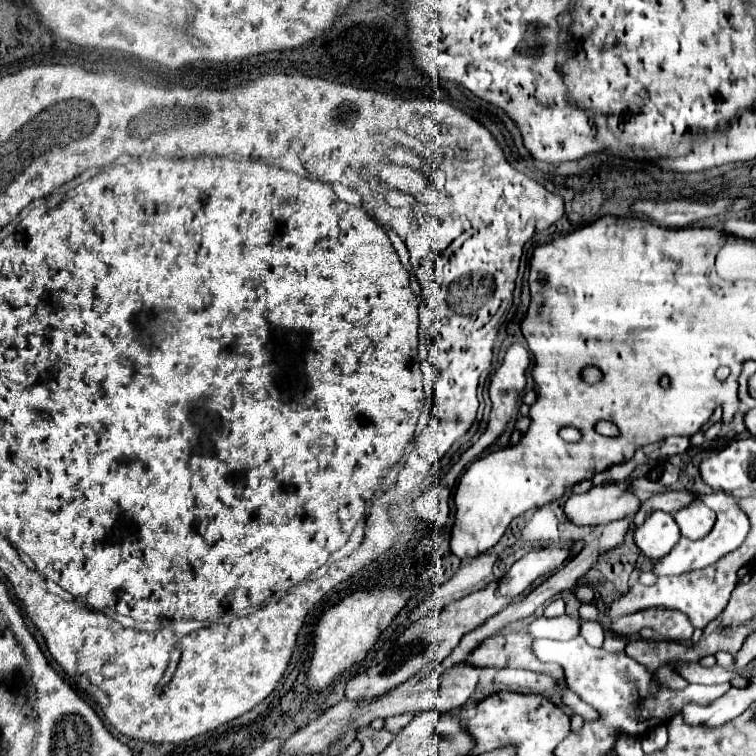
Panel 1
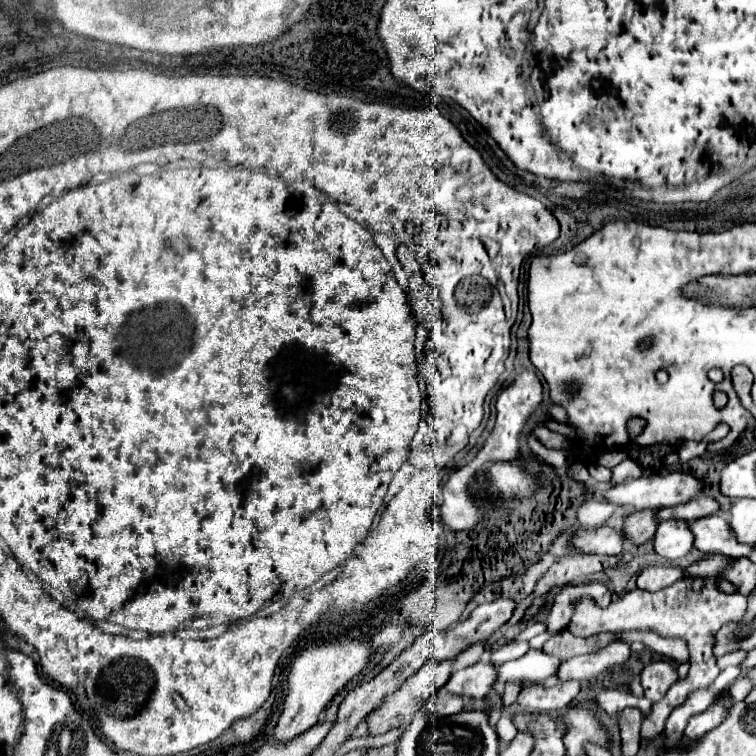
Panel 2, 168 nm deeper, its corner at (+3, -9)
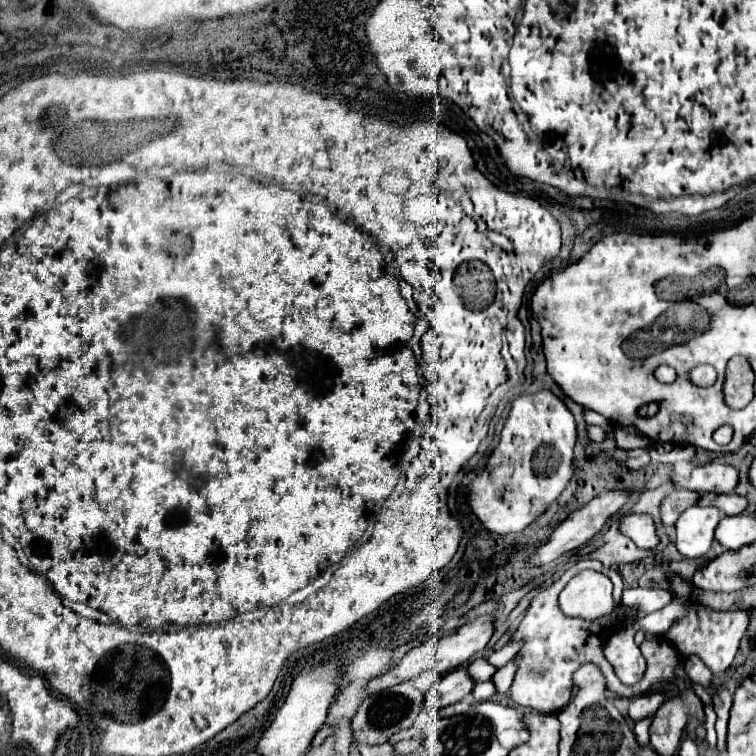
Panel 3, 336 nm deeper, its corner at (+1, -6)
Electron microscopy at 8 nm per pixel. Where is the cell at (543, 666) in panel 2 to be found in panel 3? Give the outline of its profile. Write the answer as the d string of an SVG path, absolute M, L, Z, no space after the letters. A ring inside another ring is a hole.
M492 681L478 683L478 685L474 687L474 691L472 691L472 697L474 697L476 703L482 703L482 701L486 701L486 699L492 697L492 695L494 695L494 683L492 683Z

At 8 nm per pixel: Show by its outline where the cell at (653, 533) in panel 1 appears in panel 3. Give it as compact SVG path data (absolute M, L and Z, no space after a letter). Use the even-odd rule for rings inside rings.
M690 507L676 521L676 547L688 559L708 553L714 543L714 529L724 513L716 507Z

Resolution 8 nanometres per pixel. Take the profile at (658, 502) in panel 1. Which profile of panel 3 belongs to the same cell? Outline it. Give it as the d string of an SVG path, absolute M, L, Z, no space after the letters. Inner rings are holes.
M728 493L728 495L720 495L714 505L722 509L726 515L740 515L748 507L748 501L736 493Z

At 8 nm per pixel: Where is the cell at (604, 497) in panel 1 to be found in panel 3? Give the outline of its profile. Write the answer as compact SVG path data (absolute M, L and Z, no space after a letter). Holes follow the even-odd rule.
M706 463L696 467L690 475L672 475L672 481L680 489L692 489L700 493L730 493L738 485L738 469L728 463Z

